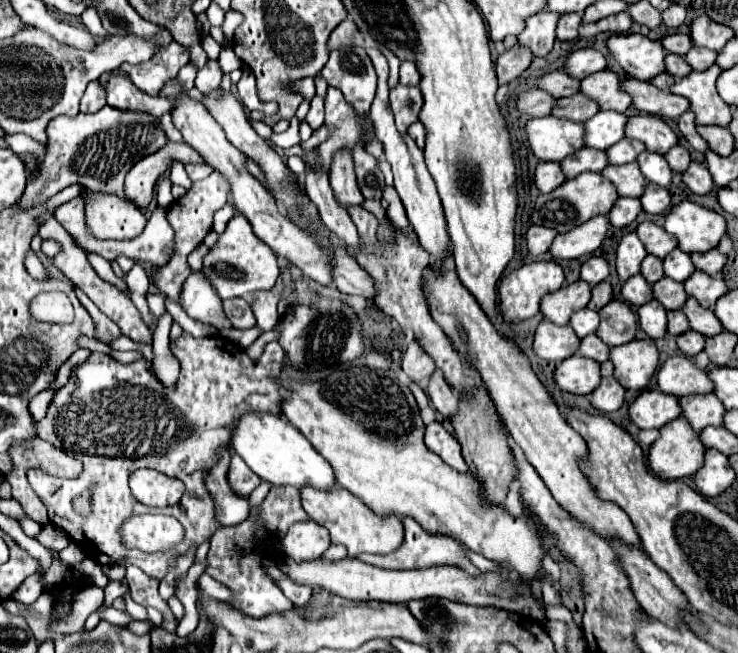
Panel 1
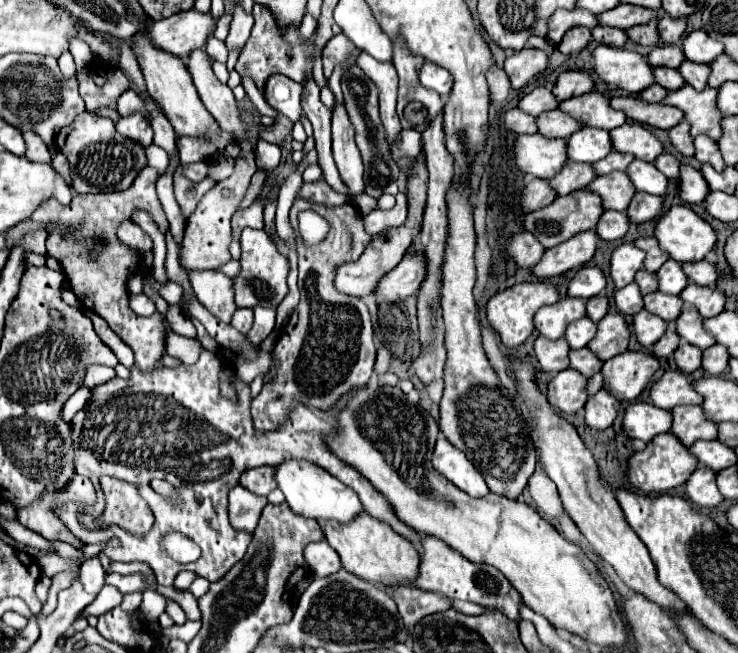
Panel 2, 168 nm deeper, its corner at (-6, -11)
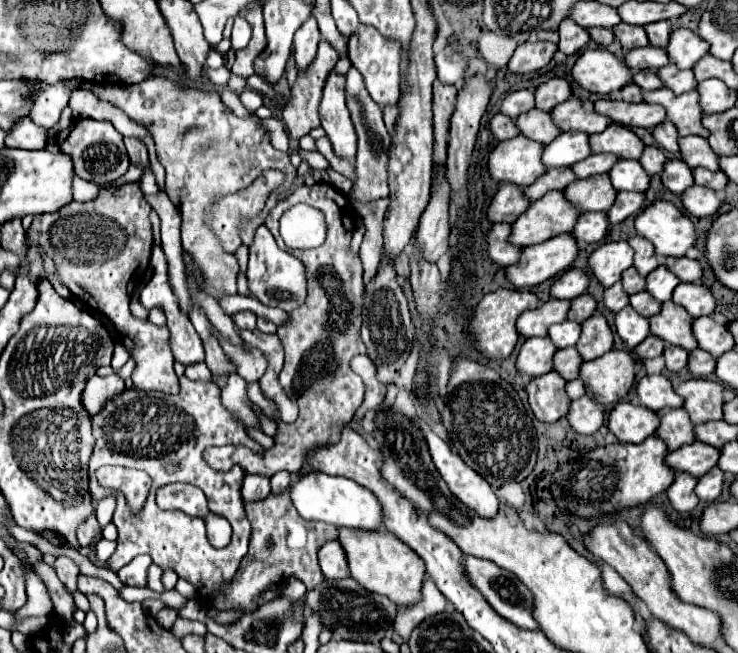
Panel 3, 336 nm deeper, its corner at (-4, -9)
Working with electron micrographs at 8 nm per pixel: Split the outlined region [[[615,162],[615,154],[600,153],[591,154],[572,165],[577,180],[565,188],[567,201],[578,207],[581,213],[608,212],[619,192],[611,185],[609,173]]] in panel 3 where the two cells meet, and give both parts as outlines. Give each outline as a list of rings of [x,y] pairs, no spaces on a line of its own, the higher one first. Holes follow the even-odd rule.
[[[591,154],[591,156],[585,160],[576,162],[576,164],[571,166],[571,169],[577,179],[585,179],[590,178],[590,176],[609,173],[611,166],[614,166],[615,162],[617,162],[615,154]]]
[[[610,173],[574,180],[564,191],[567,201],[578,207],[581,213],[608,212],[618,192],[611,185]]]

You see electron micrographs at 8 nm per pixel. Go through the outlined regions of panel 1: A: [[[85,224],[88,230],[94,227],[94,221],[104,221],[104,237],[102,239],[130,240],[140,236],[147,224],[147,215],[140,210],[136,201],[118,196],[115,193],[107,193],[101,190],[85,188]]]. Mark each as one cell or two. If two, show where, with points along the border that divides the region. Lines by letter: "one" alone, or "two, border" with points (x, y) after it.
A: one

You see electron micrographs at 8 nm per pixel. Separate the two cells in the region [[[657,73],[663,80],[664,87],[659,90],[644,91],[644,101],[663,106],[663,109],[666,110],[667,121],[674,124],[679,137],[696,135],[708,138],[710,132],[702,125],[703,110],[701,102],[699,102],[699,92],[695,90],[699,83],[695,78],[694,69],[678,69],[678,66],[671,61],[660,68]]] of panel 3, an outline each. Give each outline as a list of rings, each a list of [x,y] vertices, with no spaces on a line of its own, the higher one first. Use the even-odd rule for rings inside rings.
[[[673,61],[660,68],[657,73],[663,80],[665,88],[673,91],[676,95],[690,92],[699,84],[695,78],[694,69],[678,69]]]
[[[664,86],[659,90],[644,91],[644,101],[663,106],[667,121],[674,124],[679,137],[690,135],[709,137],[710,132],[702,125],[703,110],[697,90],[676,95]]]

